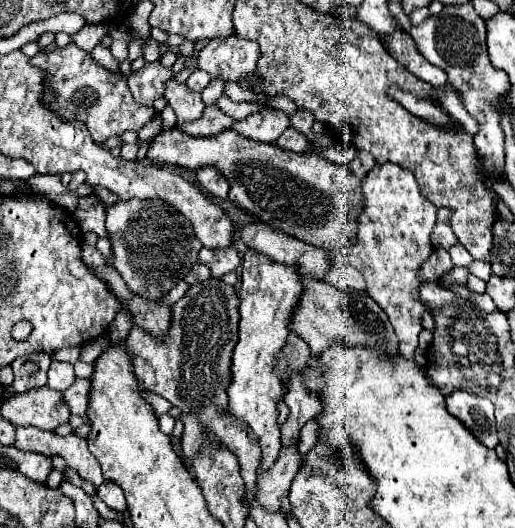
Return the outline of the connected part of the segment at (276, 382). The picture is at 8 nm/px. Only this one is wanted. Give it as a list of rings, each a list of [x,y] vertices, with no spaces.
[[[246,253],[242,261],[242,289],[240,289],[240,331],[238,343],[232,353],[230,365],[230,385],[228,393],[228,413],[242,419],[258,437],[262,447],[262,461],[258,475],[274,465],[280,451],[280,427],[276,423],[278,411],[276,401],[286,395],[286,385],[272,373],[274,355],[284,347],[288,337],[290,313],[294,311],[300,297],[298,271],[290,265],[278,265],[262,253]]]

